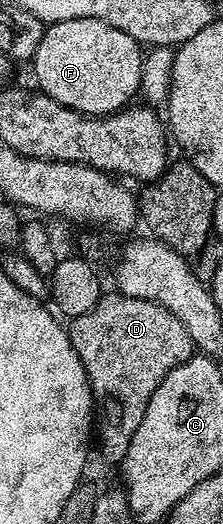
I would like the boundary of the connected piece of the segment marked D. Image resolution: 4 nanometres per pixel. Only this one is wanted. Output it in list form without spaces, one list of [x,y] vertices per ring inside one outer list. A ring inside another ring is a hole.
[[[118,291],[104,292],[100,296],[99,302],[93,307],[93,311],[89,311],[85,315],[77,315],[70,318],[69,332],[71,334],[71,342],[77,351],[77,355],[81,359],[81,363],[87,372],[87,382],[91,384],[91,396],[93,405],[97,412],[94,414],[93,421],[97,426],[97,437],[99,433],[99,445],[103,448],[103,457],[107,461],[122,462],[123,457],[127,453],[129,443],[133,439],[133,435],[137,431],[137,427],[141,423],[141,419],[145,415],[145,411],[149,407],[149,399],[153,399],[153,391],[157,391],[157,387],[161,387],[161,383],[165,379],[165,375],[169,375],[169,371],[173,371],[173,367],[177,367],[181,363],[185,363],[193,355],[193,342],[189,331],[181,323],[181,319],[177,319],[177,315],[173,315],[163,305],[159,305],[156,301],[146,301],[145,299],[137,299],[136,297],[127,297]]]

